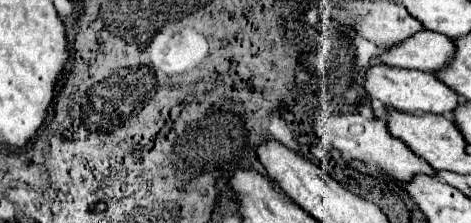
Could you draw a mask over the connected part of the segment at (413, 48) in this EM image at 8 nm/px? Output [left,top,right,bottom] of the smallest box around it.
[379,30,455,74]

